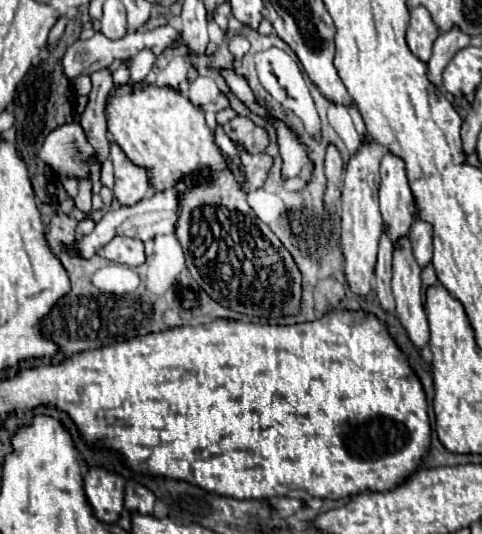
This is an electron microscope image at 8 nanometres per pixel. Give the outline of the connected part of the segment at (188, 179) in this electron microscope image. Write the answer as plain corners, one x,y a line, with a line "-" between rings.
201,167
199,171
191,173
191,175
185,175
183,179
179,179
171,189
165,189
165,191
155,191
151,197
145,197
141,199
139,203
130,206
120,206
116,201
110,204
105,204
102,210
105,210
103,219
95,225
95,231
87,237
81,237
79,239
79,245
77,245
77,253
85,259
89,259
91,255
97,253
97,249
105,247
113,237
117,235
123,235
123,237
133,237
133,239
139,239
139,241
149,241
153,239
155,235
167,235
167,233
173,233
175,231
175,223
177,223
177,217
179,217
179,199
191,189
191,187
197,187
197,185
203,185
203,183
209,183
215,179
215,173

